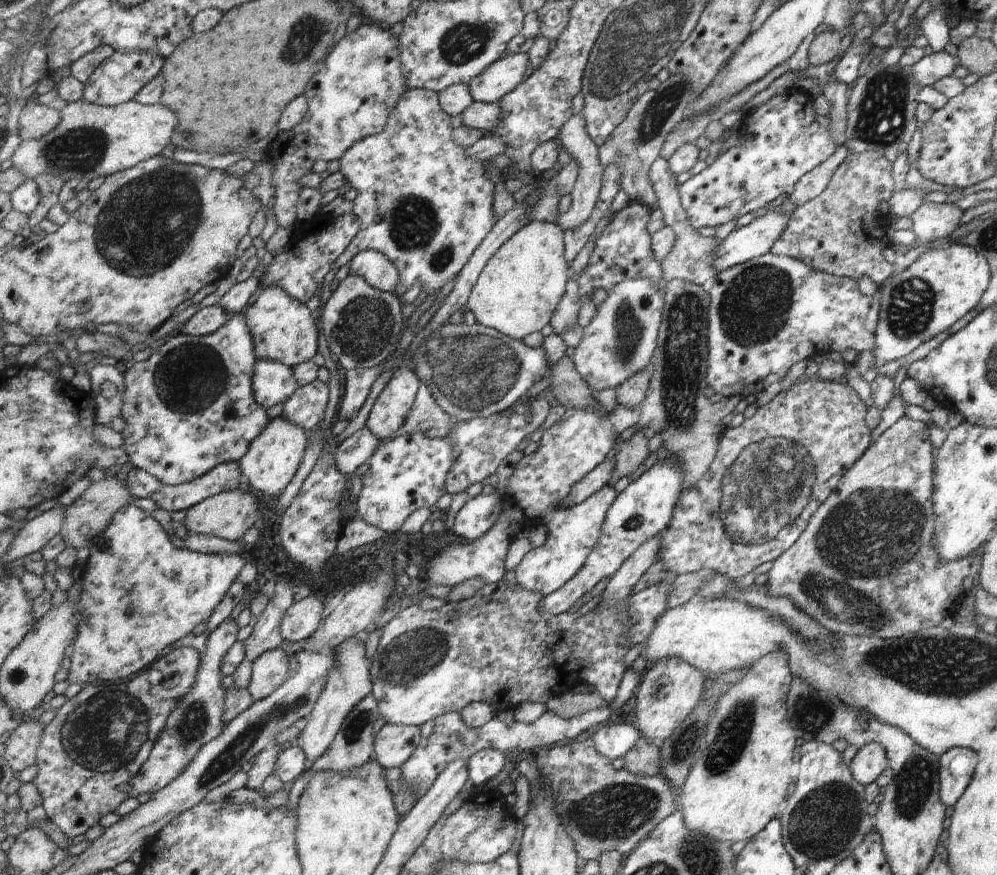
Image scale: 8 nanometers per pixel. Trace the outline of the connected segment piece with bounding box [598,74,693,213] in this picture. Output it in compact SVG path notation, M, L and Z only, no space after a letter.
M685 74L671 75L660 84L658 89L649 90L637 100L631 108L625 121L609 136L603 146L598 148L599 162L604 169L609 164L617 164L623 172L621 176L621 190L628 195L631 201L640 201L647 205L653 213L660 210L657 194L653 192L649 171L661 157L662 148L667 136L681 124L686 117L693 114L693 84L691 78Z

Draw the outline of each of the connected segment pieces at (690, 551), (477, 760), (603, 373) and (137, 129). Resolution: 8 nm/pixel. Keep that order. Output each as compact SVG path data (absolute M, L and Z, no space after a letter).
M800 379L793 383L789 390L779 392L767 405L757 408L751 418L744 419L737 428L724 428L720 436L720 446L717 448L716 458L712 461L708 471L700 480L697 480L691 488L687 488L680 495L677 507L673 512L672 523L660 534L661 550L659 550L659 559L665 564L666 572L675 573L678 576L693 573L700 570L709 570L719 572L723 576L729 576L731 580L739 580L748 572L751 572L758 565L764 562L771 562L777 559L805 530L809 518L815 514L815 510L825 502L825 498L836 488L837 482L847 469L854 464L861 454L869 447L870 431L864 424L866 407L863 402L857 398L857 393L846 383L825 381L820 379L808 380Z
M493 748L477 752L469 760L469 775L472 786L485 787L485 784L493 778L497 778L499 772L505 768L508 759L504 753Z
M649 278L623 280L606 294L607 297L599 306L593 322L584 329L583 341L574 348L575 352L571 357L581 377L592 390L596 391L609 388L616 390L621 384L625 384L625 380L637 375L637 372L651 369L665 314L665 292L663 289L658 289L657 282Z
M82 99L69 103L60 114L61 123L53 132L36 140L22 140L10 157L12 167L17 168L27 180L36 182L39 176L47 176L47 174L63 178L70 185L80 180L91 182L102 176L106 179L113 174L135 168L145 160L160 156L161 152L172 144L173 134L179 125L179 120L171 108L161 103L151 106L140 104L136 100L107 107Z

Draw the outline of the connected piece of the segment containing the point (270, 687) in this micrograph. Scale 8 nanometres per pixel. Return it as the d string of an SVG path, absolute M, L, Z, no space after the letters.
M281 648L263 654L253 662L252 680L248 690L256 701L272 696L289 680L289 658Z

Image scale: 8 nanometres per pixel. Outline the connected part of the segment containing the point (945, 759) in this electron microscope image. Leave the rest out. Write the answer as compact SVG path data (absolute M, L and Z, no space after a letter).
M954 747L938 756L938 798L945 808L955 806L967 788L976 764L973 750Z

